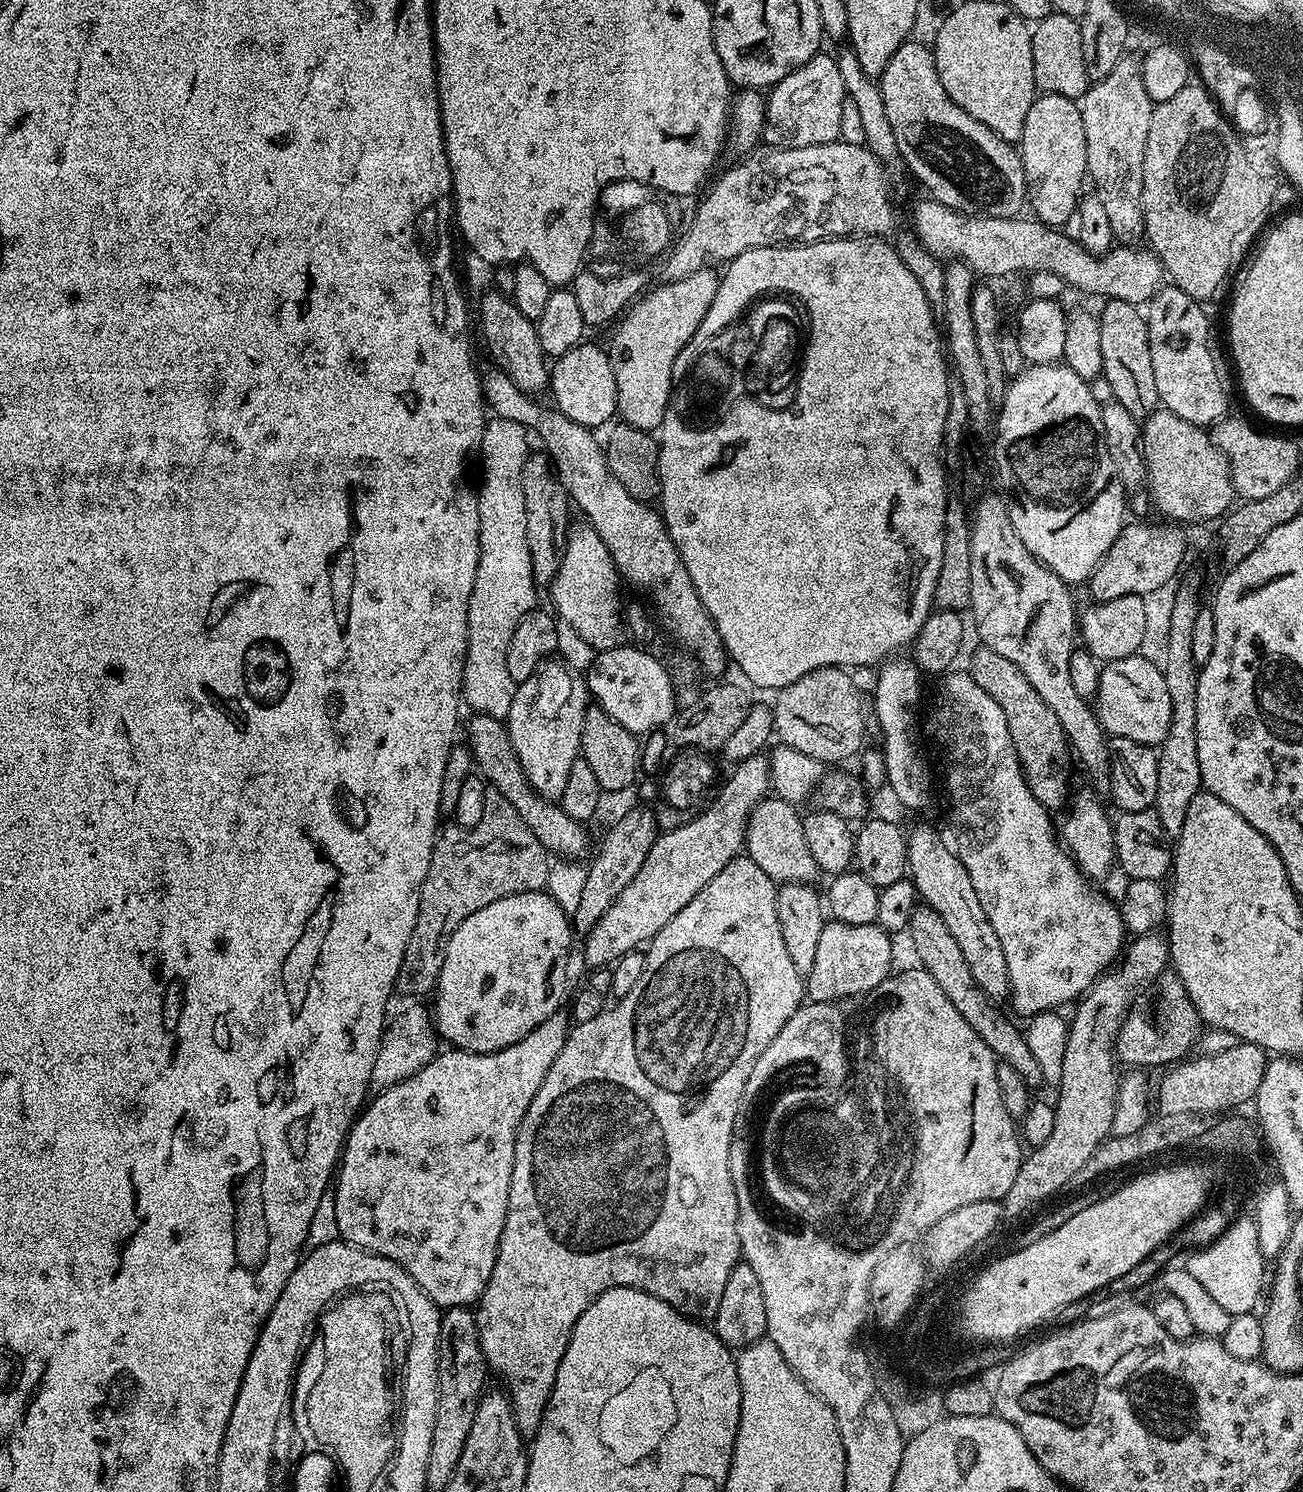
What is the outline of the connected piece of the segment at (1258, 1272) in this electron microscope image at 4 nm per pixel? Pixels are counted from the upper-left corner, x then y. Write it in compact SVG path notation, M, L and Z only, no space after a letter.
M1236 1218L1212 1244L1193 1251L1186 1267L1194 1279L1222 1305L1232 1317L1253 1311L1261 1303L1260 1291L1265 1291L1264 1264L1266 1258L1258 1246L1258 1230L1255 1219Z

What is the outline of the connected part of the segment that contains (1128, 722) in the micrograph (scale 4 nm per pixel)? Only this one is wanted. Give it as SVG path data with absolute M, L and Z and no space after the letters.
M1143 654L1118 658L1117 661L1105 663L1100 670L1100 681L1098 690L1094 697L1094 711L1109 737L1121 736L1130 738L1139 744L1159 746L1166 738L1170 730L1170 718L1172 717L1172 703L1170 693L1166 690L1166 678L1164 669L1159 663L1147 660Z

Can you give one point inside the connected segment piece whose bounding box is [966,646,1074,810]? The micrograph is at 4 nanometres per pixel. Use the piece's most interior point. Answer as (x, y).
(1044, 752)

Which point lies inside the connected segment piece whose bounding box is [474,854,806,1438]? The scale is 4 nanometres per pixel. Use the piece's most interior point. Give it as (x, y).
(621, 1179)

